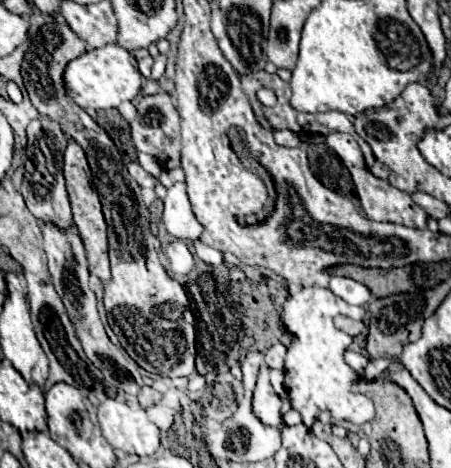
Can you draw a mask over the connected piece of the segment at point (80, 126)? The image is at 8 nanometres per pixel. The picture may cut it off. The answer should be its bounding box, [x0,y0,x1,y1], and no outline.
[22,21,196,377]

